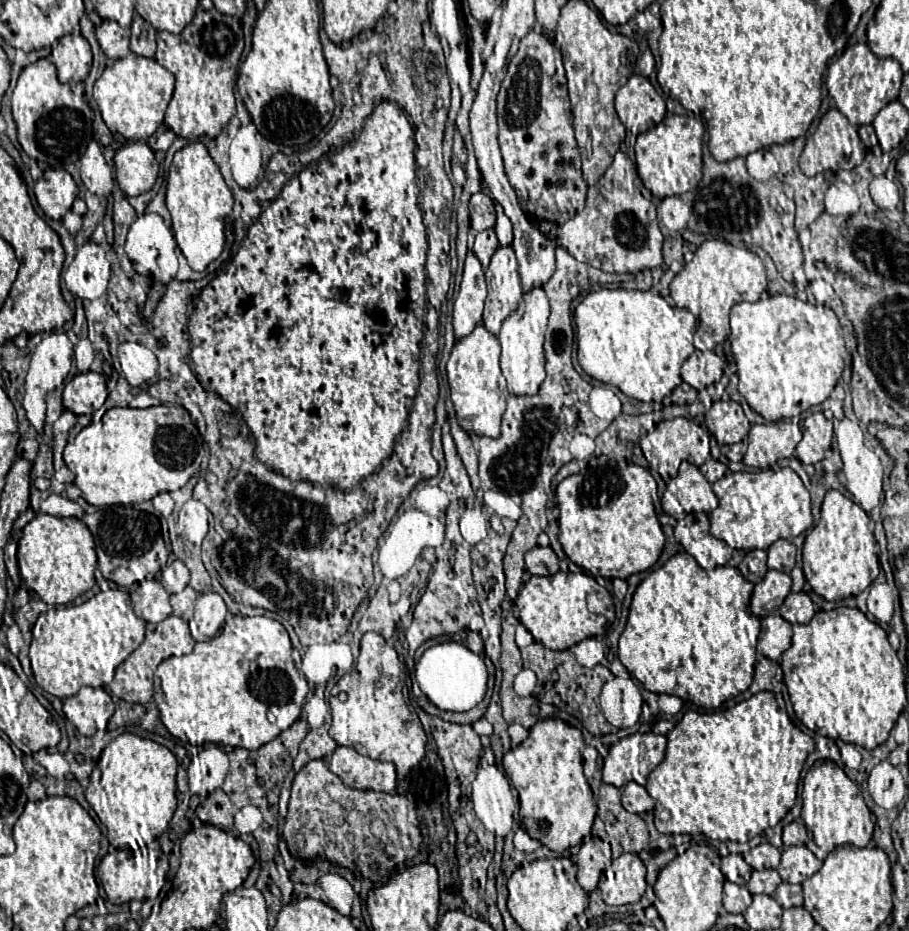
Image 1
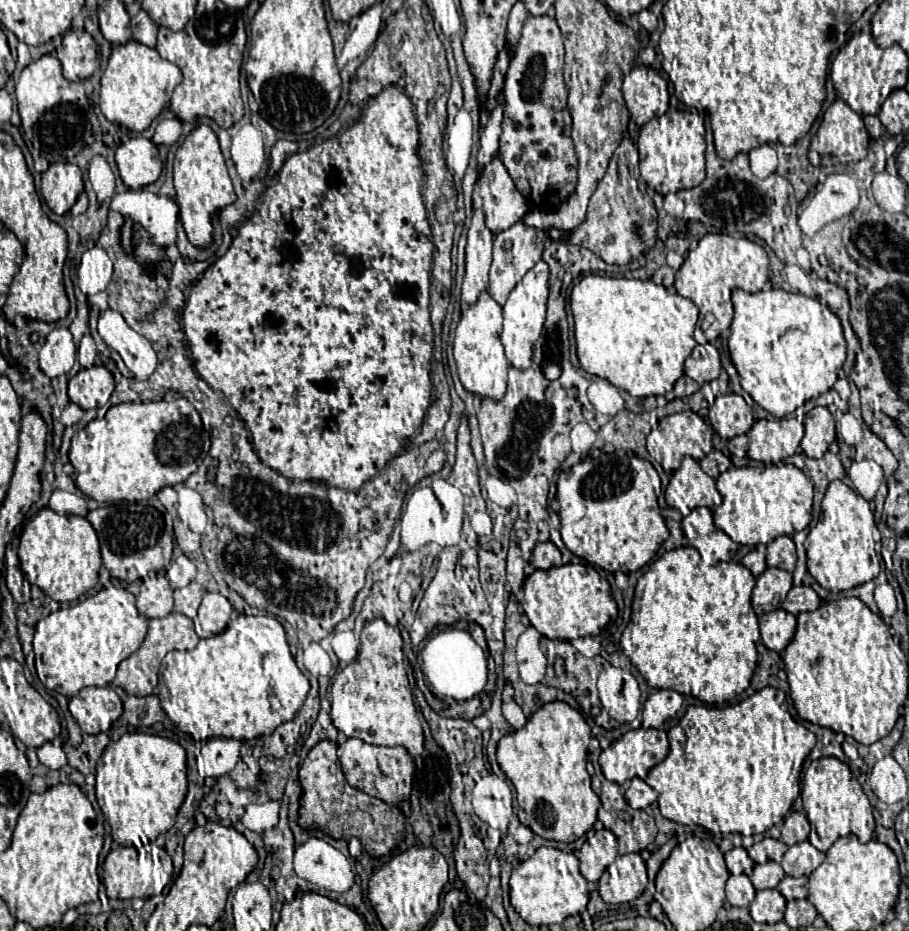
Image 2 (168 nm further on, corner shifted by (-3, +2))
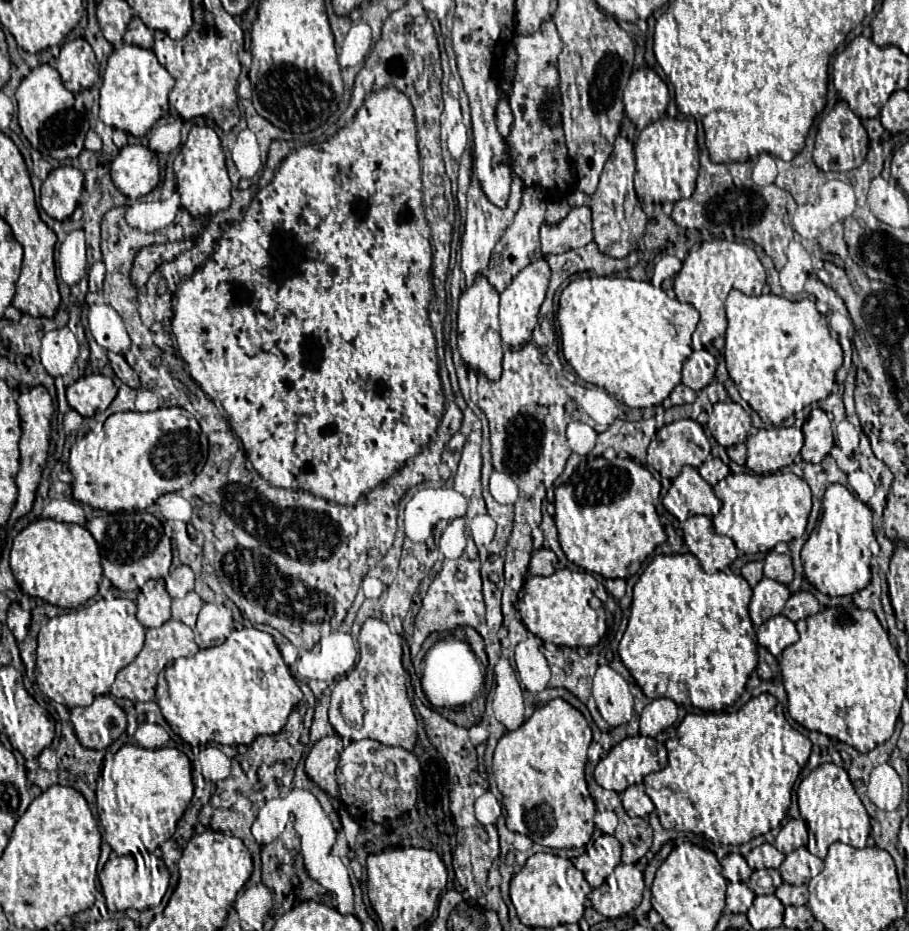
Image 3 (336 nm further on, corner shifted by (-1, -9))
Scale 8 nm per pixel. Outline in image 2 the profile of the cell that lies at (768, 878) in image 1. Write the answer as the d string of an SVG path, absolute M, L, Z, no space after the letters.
M767 861L763 865L755 865L751 881L753 881L753 887L757 891L761 891L761 889L775 889L783 877L785 877L785 873L783 873L781 865L775 861Z

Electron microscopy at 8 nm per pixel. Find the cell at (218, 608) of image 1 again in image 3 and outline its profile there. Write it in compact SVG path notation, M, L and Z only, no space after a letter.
M203 604L192 630L195 642L200 649L219 644L233 630L231 610L225 608L223 604Z

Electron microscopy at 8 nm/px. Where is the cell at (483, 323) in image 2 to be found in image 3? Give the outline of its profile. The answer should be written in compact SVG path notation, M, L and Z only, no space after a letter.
M477 274L471 286L465 286L459 298L459 354L465 364L477 372L487 372L491 380L499 378L501 372L501 336L499 336L499 292L487 282L483 274Z

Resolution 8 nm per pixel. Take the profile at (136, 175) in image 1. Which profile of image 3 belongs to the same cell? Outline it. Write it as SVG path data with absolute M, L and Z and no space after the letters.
M145 146L121 148L111 164L111 178L131 200L149 194L161 178L155 152Z

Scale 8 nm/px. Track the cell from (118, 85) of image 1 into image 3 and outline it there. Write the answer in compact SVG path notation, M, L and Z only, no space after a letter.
M133 44L115 48L109 56L103 84L101 84L101 120L107 126L121 128L137 138L143 138L151 126L169 112L167 96L173 88L173 76L159 64L153 50L145 50Z

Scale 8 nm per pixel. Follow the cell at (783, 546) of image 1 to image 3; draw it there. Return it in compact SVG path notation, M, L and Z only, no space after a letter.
M771 550L765 558L765 576L771 580L777 580L781 584L791 584L793 580L793 564L789 554L779 554Z

